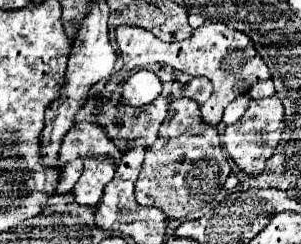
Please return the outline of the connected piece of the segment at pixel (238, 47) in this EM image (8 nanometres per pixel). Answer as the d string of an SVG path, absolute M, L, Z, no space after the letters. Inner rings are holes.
M205 20L203 26L193 30L191 38L187 38L183 42L173 42L173 44L159 42L151 32L137 28L137 26L119 26L115 30L115 42L121 50L124 66L119 72L111 76L111 81L106 84L108 91L114 91L117 84L123 82L135 68L147 67L155 64L155 62L163 62L163 64L173 66L177 70L183 70L185 74L205 76L213 82L213 88L215 88L211 94L211 100L207 100L201 106L201 120L209 126L217 126L221 122L223 110L237 96L247 94L247 90L253 84L271 78L271 72L265 66L263 58L257 54L251 38L243 32L237 32L229 24L221 24L221 22Z

